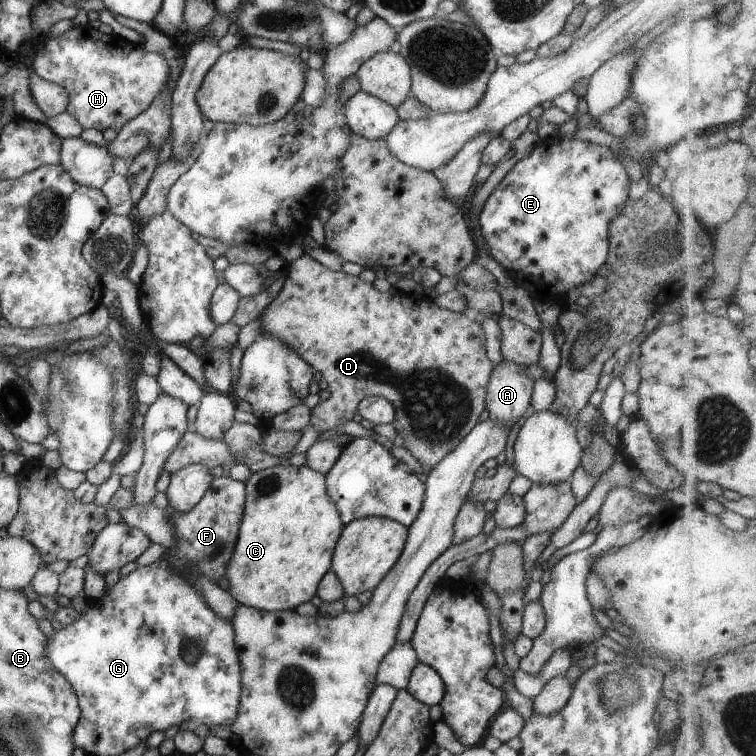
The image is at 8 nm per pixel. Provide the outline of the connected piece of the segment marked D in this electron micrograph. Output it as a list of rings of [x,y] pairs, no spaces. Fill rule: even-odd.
[[[306,253],[294,262],[285,265],[284,277],[284,282],[277,294],[257,316],[260,325],[256,338],[259,338],[261,334],[271,334],[273,338],[281,340],[289,350],[297,352],[314,371],[320,372],[321,378],[327,383],[330,395],[326,401],[319,401],[311,408],[309,424],[313,424],[320,431],[335,429],[355,416],[357,404],[362,398],[365,398],[365,396],[381,396],[394,406],[395,414],[391,424],[397,436],[403,440],[403,448],[409,451],[417,462],[427,465],[431,470],[478,423],[479,414],[485,408],[488,378],[493,369],[493,364],[491,364],[491,360],[487,358],[487,352],[485,352],[486,337],[481,323],[469,320],[464,312],[460,313],[437,306],[433,299],[429,298],[429,296],[423,296],[422,292],[407,293],[394,286],[390,286],[386,292],[379,292],[370,282],[362,281],[357,276],[348,275],[343,273],[343,271],[329,270],[329,268],[311,259]]]

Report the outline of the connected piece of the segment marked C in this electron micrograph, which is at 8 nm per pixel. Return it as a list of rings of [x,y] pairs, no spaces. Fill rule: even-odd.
[[[284,463],[251,474],[244,482],[245,498],[235,548],[225,565],[229,594],[239,605],[263,612],[293,611],[316,594],[318,582],[330,569],[334,546],[344,527],[337,508],[327,498],[325,476],[307,466]]]

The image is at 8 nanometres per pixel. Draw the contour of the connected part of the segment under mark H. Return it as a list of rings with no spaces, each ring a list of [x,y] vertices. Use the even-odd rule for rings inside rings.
[[[72,25],[57,38],[45,36],[33,54],[32,69],[39,78],[59,84],[65,90],[69,100],[64,111],[69,112],[81,128],[93,128],[99,132],[111,128],[116,133],[128,120],[141,114],[151,104],[151,100],[155,100],[155,96],[163,90],[169,74],[164,51],[145,52],[141,44],[130,43],[114,34],[105,35],[87,25]]]

